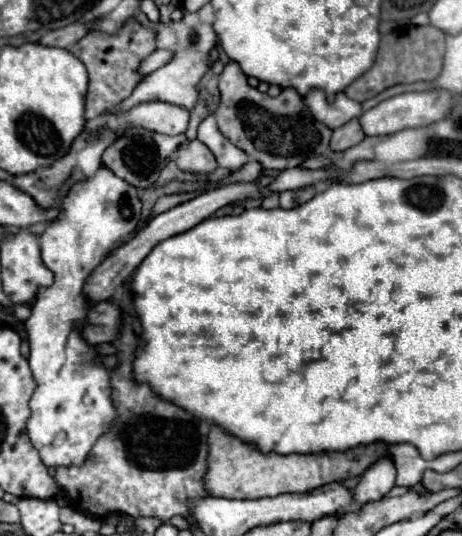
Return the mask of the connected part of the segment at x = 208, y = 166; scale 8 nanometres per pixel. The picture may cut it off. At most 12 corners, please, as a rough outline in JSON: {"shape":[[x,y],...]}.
{"shape":[[201,142],[179,144],[175,162],[181,170],[213,172],[213,152]]}

